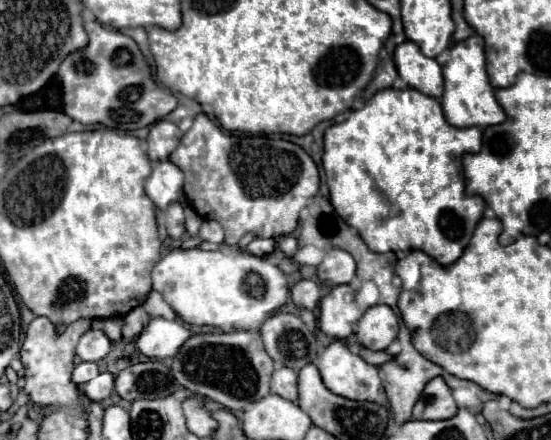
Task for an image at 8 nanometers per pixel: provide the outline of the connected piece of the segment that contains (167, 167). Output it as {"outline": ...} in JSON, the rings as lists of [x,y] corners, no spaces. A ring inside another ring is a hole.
{"outline":[[[169,160],[157,162],[145,182],[145,192],[159,210],[165,210],[183,194],[183,172]]]}

